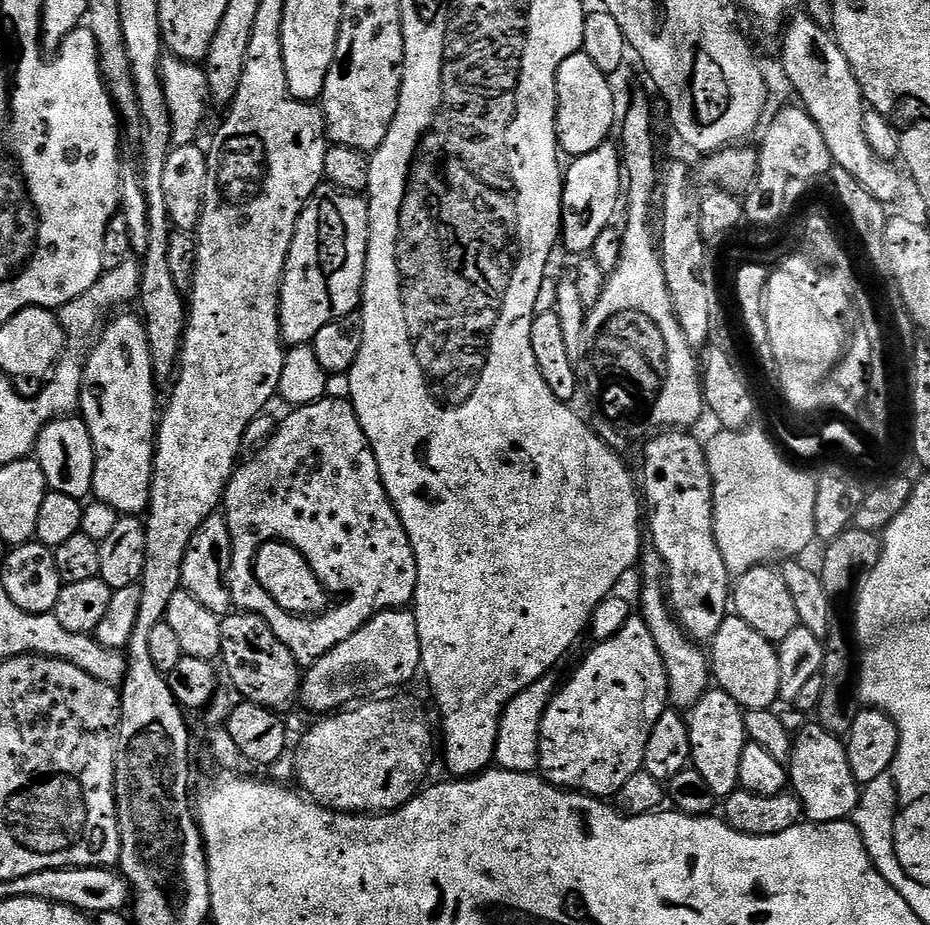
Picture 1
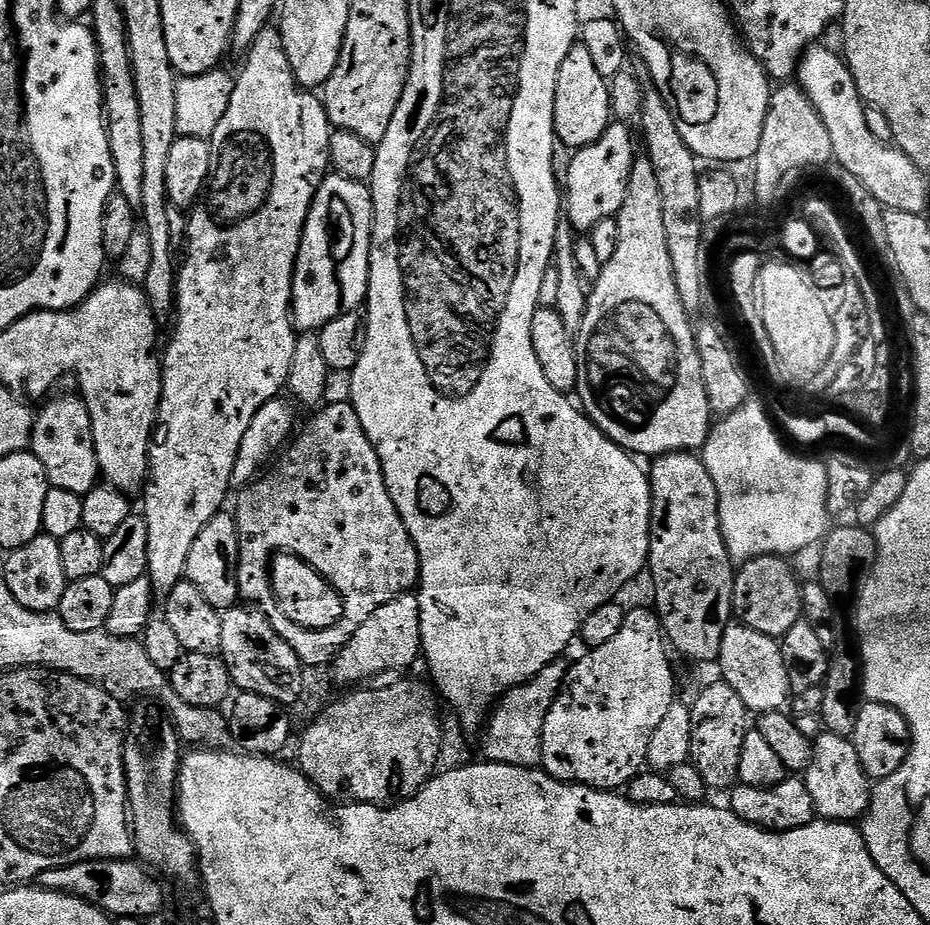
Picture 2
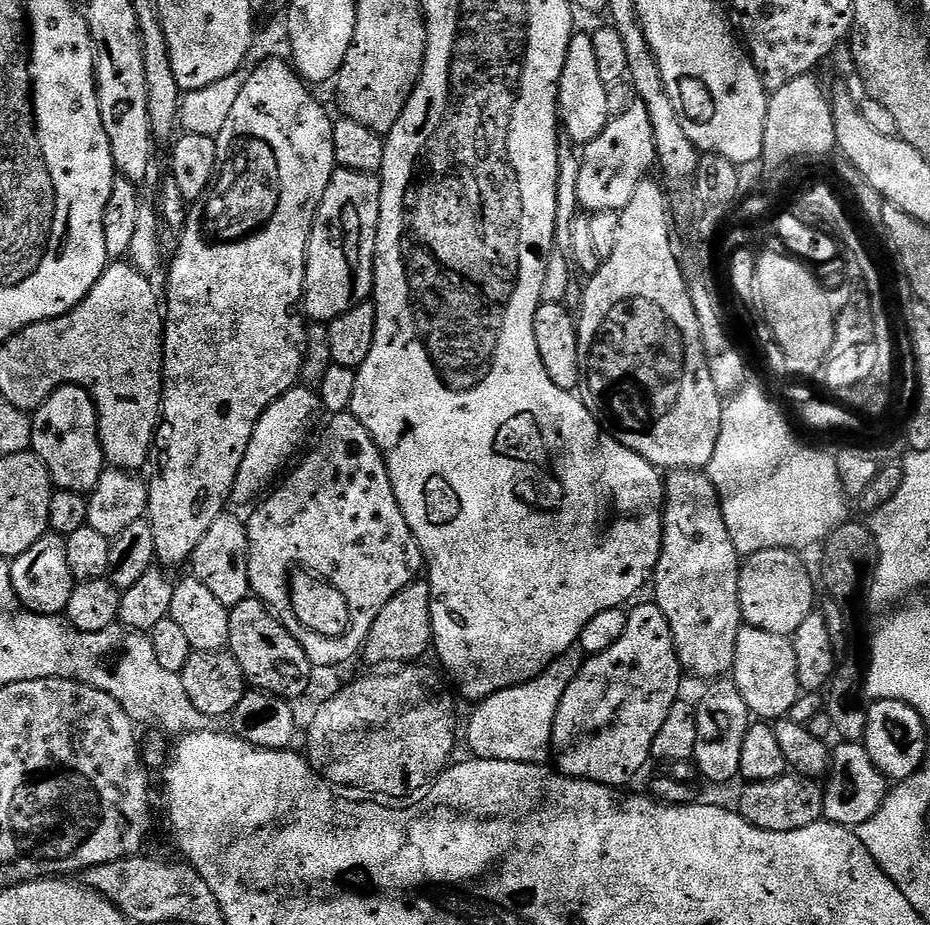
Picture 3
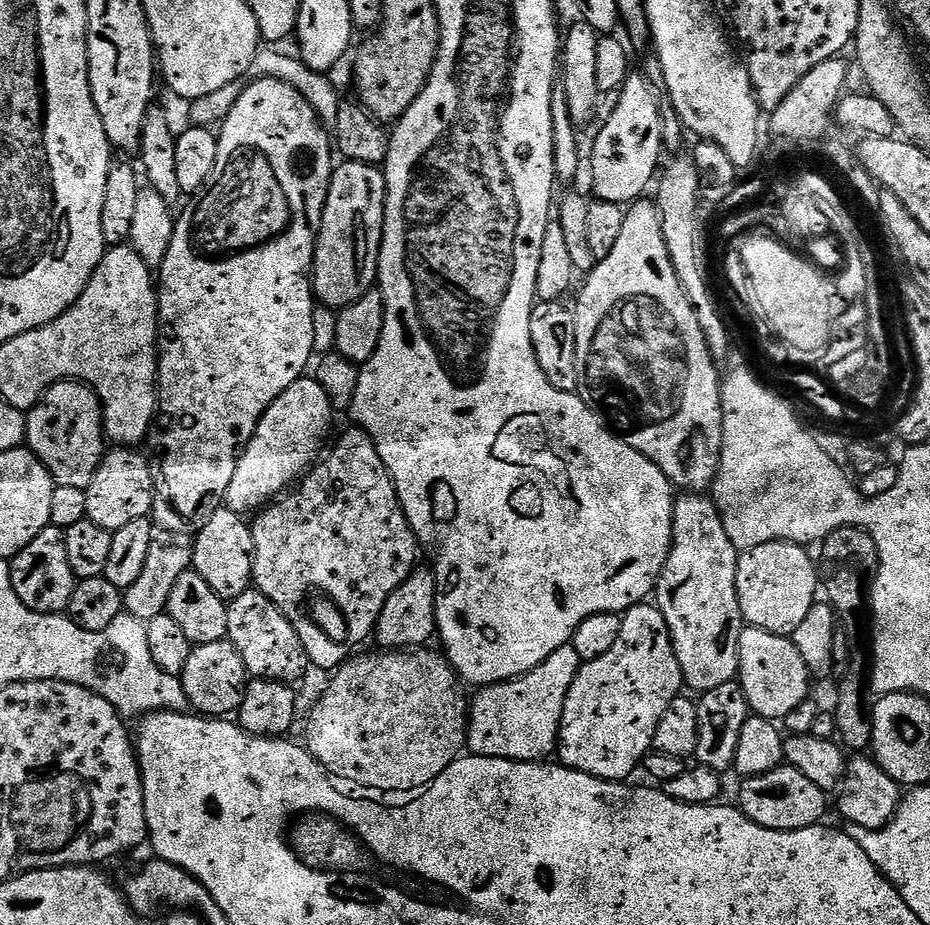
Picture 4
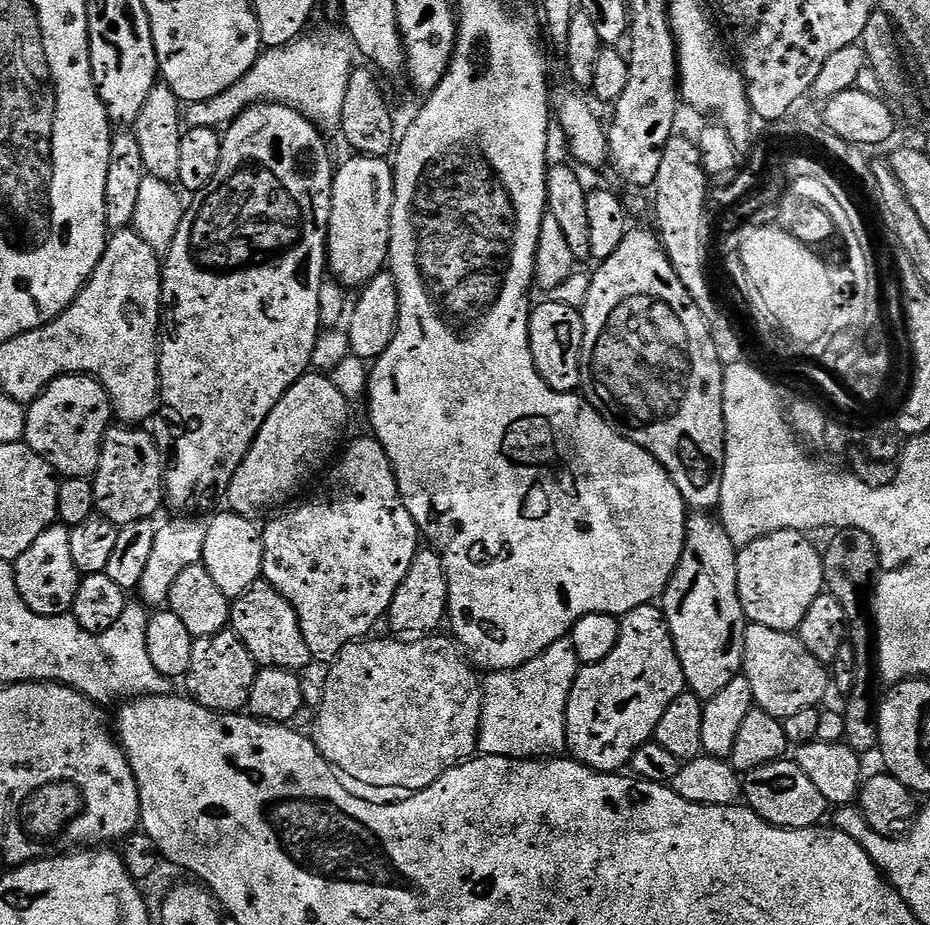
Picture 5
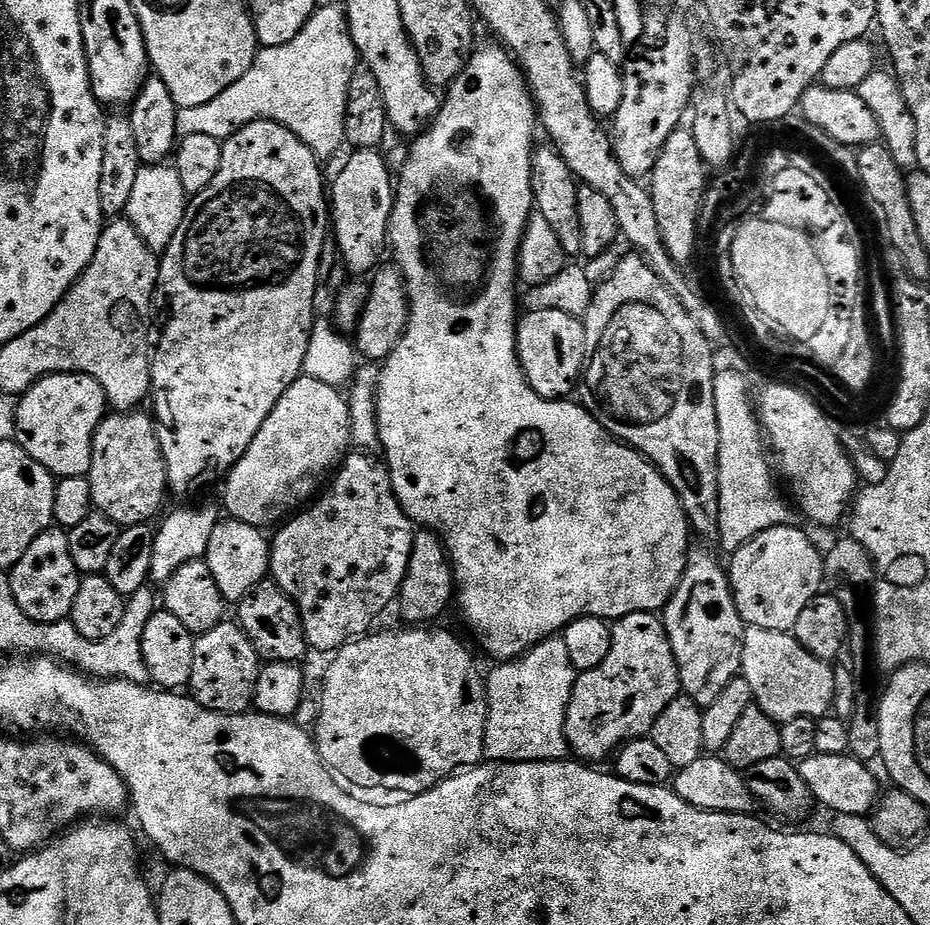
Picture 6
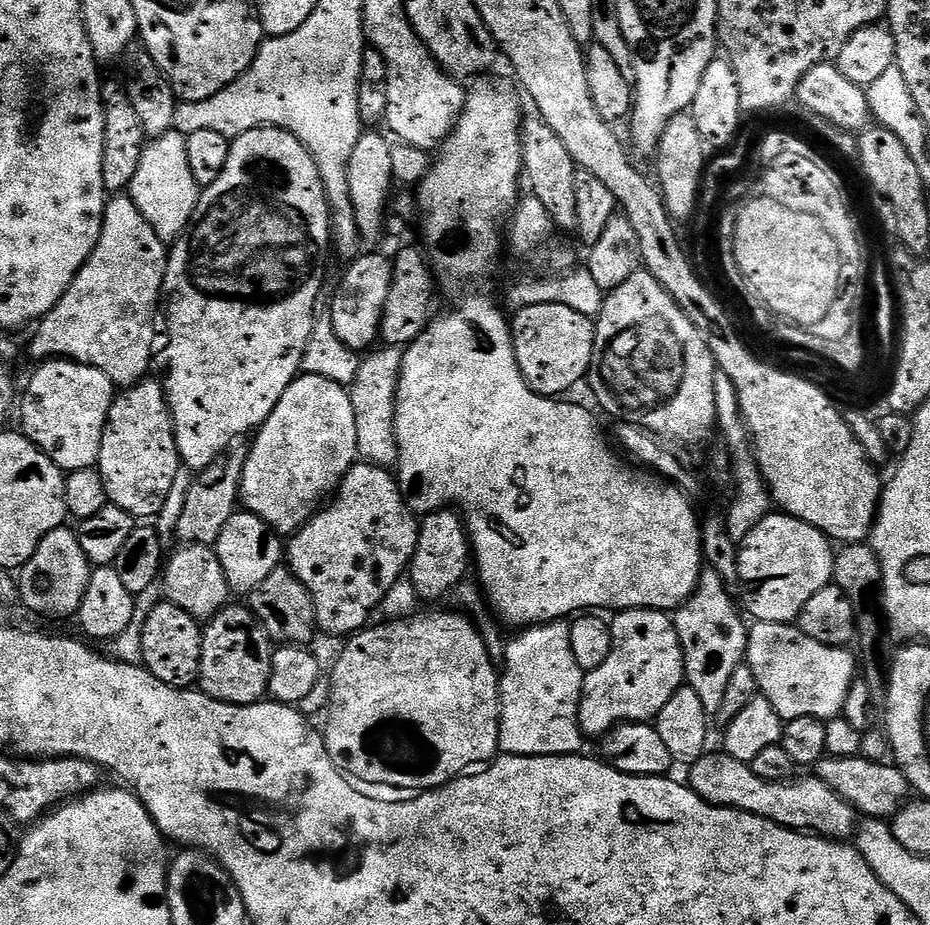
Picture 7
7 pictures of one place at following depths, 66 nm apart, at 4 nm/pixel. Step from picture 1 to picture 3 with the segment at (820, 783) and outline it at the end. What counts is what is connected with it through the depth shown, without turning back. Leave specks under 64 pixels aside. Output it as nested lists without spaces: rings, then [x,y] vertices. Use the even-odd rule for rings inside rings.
[[[840,742],[837,745],[830,760],[826,779],[822,784],[823,819],[829,824],[841,824],[844,828],[856,830],[878,814],[882,802],[888,797],[890,784],[870,762],[870,756],[863,743]]]

